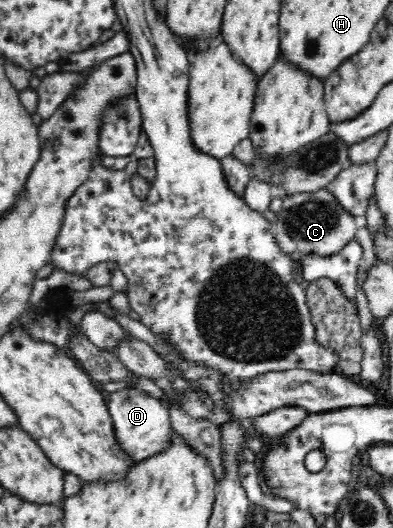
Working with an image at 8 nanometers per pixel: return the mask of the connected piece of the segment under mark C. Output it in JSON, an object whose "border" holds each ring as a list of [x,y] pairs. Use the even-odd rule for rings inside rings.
{"border":[[[326,188],[312,193],[287,196],[283,201],[282,210],[277,213],[274,226],[274,234],[282,250],[297,258],[301,258],[301,255],[317,257],[334,255],[357,231],[355,218],[344,212],[336,198]]]}

